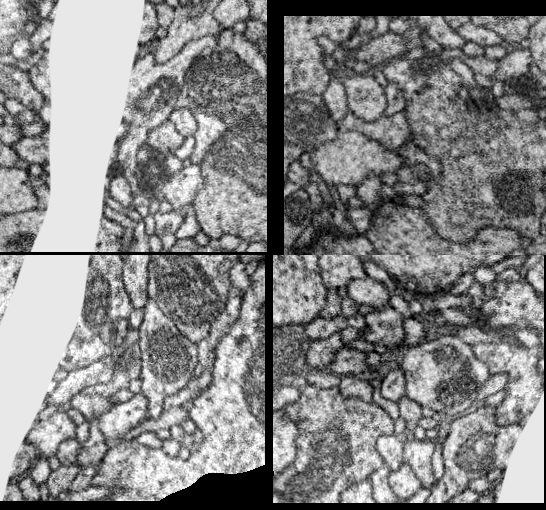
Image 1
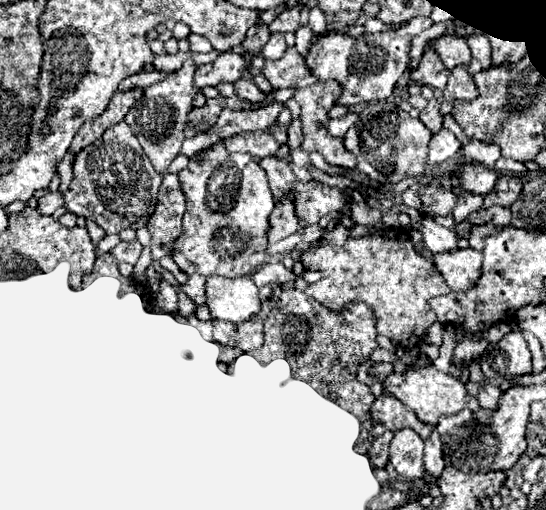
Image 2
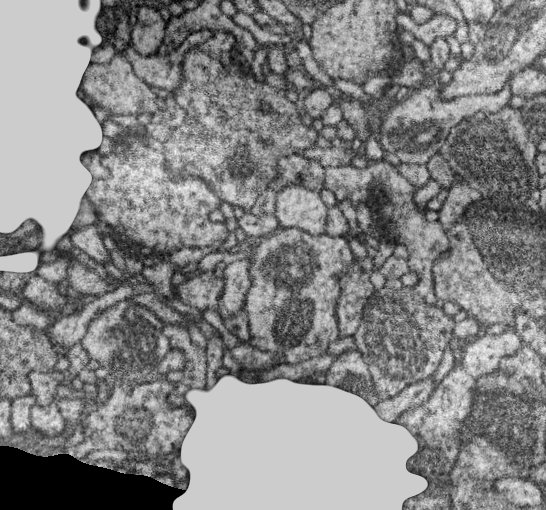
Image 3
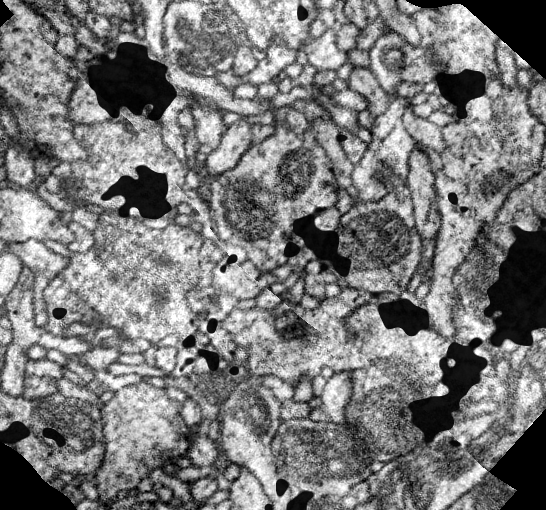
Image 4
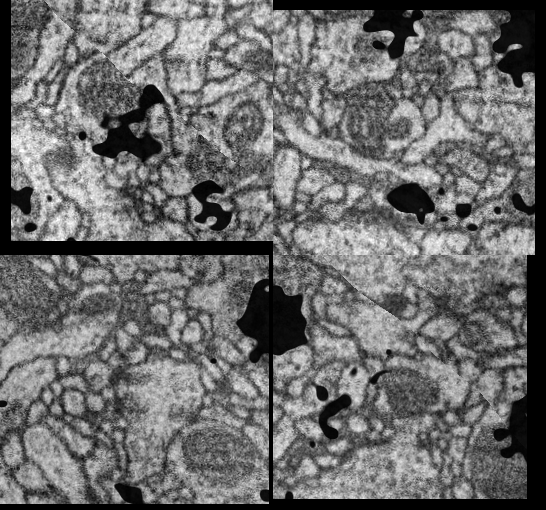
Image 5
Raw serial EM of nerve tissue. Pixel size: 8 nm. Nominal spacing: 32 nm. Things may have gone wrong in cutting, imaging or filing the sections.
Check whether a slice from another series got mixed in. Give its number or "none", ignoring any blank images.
none

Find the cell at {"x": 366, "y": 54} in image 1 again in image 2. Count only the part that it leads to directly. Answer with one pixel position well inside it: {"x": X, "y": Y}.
{"x": 380, "y": 501}

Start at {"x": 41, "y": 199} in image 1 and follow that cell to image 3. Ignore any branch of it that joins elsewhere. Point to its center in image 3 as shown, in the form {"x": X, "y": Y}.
{"x": 337, "y": 224}

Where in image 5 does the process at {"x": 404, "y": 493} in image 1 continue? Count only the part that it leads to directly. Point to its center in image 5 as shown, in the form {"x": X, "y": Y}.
{"x": 453, "y": 43}

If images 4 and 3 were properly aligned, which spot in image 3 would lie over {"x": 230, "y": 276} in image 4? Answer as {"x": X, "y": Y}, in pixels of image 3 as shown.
{"x": 296, "y": 205}

